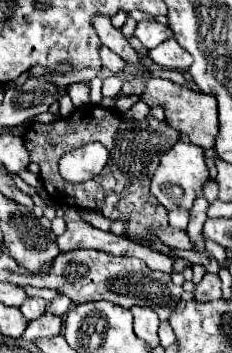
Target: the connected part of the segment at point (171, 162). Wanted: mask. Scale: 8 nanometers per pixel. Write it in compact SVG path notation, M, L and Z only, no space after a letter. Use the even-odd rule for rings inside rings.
M177 142L167 154L161 156L161 164L151 180L151 194L167 208L191 210L195 198L203 196L203 186L209 180L209 170L205 166L205 150L191 142Z

